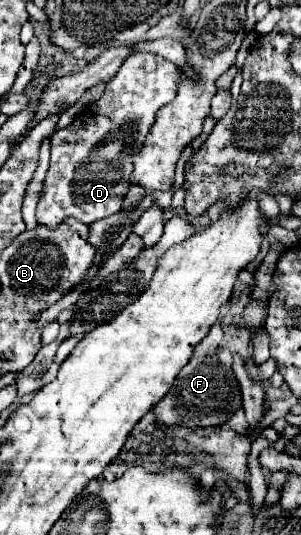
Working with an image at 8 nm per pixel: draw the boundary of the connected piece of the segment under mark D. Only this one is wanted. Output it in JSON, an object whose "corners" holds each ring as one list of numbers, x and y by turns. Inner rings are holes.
{"corners":[[133,53,131,57,127,57,117,75,107,83,101,99,85,109,83,115,79,115,69,127,55,131,51,141,51,167,47,171,41,199,37,205,37,221,45,227,57,227,59,223,63,223,63,219,75,217,89,225,93,221,119,213,123,207,123,195,127,195,129,177,133,173,133,155,139,153,139,147,143,147,143,139,151,131,159,107,165,107,175,99,177,85,179,67,175,63,153,53],[125,125,133,125,133,129,125,133],[113,143,115,147,121,147,121,151,109,151,107,145]]}

